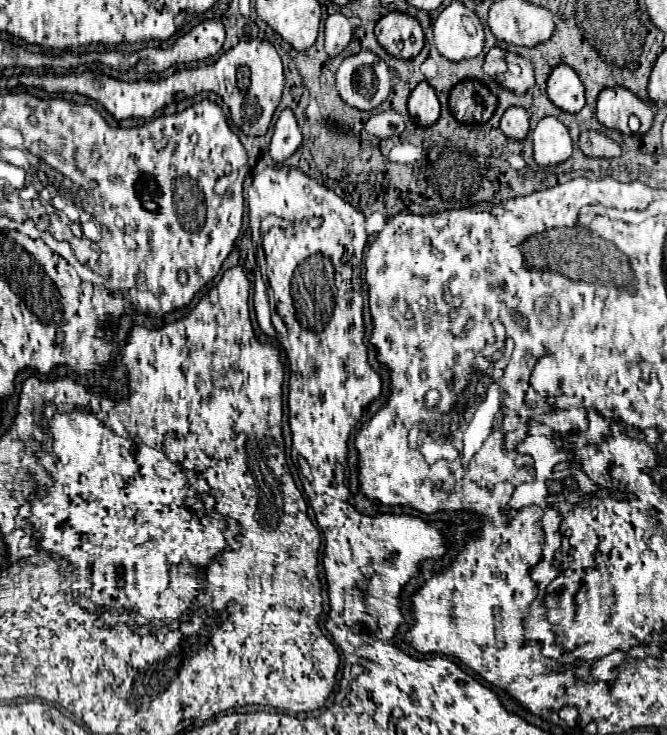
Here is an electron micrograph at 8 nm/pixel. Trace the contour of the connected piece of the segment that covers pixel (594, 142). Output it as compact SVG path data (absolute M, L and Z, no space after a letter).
M585 131L581 133L581 139L579 139L579 149L587 155L587 157L605 157L605 159L611 159L611 157L619 157L621 155L621 147L597 133L597 131Z

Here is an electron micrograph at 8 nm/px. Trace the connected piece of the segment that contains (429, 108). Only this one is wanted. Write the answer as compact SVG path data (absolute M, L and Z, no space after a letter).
M419 83L409 97L409 117L421 127L431 127L439 119L439 99L429 83Z

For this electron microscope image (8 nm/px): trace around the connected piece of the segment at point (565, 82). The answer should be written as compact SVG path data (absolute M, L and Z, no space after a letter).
M557 65L547 81L547 97L567 113L579 113L585 107L585 87L569 65Z

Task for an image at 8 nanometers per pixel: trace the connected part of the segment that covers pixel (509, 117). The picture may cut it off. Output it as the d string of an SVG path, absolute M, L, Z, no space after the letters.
M509 107L501 117L501 131L515 141L523 141L529 135L529 115L523 107Z

